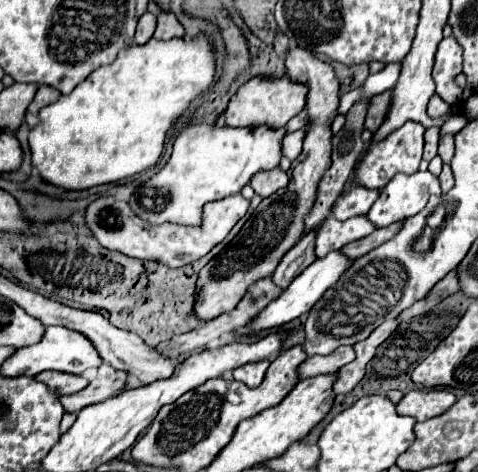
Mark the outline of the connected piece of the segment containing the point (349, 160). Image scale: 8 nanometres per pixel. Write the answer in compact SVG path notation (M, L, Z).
M359 100L359 102L355 102L355 104L351 106L351 110L347 112L347 116L345 116L347 122L345 122L343 130L337 132L337 134L333 134L333 140L331 140L331 142L333 142L331 166L327 168L327 172L323 174L323 178L321 178L321 182L319 182L317 198L315 198L315 204L313 204L311 212L303 218L303 222L305 222L305 232L303 232L303 234L307 234L307 232L319 228L319 226L331 216L331 206L333 206L333 202L341 196L341 192L343 192L343 188L345 188L345 184L347 184L347 178L351 176L351 172L353 172L353 168L355 168L357 158L359 158L359 154L361 154L363 148L365 148L363 140L361 140L361 132L365 130L363 122L365 122L365 116L367 116L367 108L369 108L369 100Z

